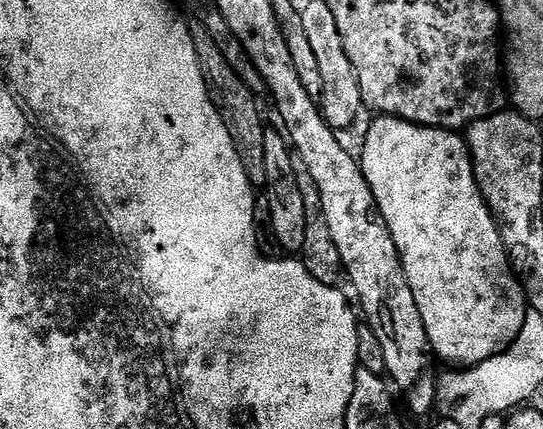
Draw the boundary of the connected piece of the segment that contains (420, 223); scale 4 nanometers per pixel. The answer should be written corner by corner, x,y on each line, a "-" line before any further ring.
376,115
374,119
375,121
367,128
367,137
363,140
363,156
361,155
363,173
373,190
377,206
389,226
389,234
393,234
393,242
399,251
405,278
409,278
409,290
413,290
413,302
417,302
417,310
421,310
421,322
425,322
425,334
429,334
431,351
440,361
448,360
451,363
448,365
451,366
474,366
485,362
510,348
519,331
523,329
525,297
509,267
507,251
503,249
499,237
499,228
495,224
495,219
491,217
491,211
483,201
479,183
475,180
471,149
468,148
467,141
462,135
446,128
423,128
420,124
409,123
408,120
398,120
396,116

